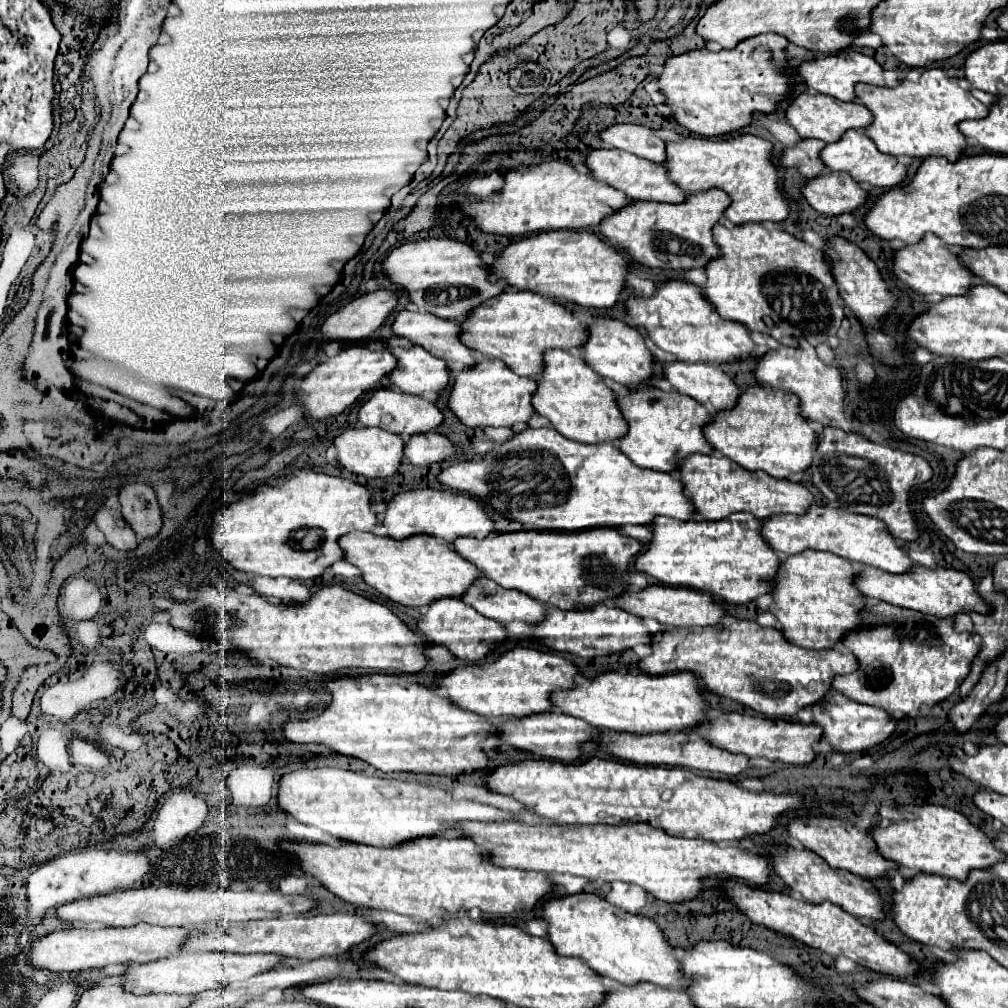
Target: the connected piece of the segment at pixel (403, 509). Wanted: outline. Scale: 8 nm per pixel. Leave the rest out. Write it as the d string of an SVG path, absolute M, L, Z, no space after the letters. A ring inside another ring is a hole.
M414 489L398 493L386 509L386 519L382 521L392 539L408 539L412 535L432 535L446 543L454 543L458 537L484 539L496 533L496 525L482 507L482 503L468 493L460 491L440 491L440 489Z

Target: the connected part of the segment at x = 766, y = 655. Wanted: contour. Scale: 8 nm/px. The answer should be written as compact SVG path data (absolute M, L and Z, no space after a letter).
M736 621L728 629L674 629L656 637L654 653L640 661L650 675L688 671L696 673L706 687L722 697L734 699L768 717L792 717L800 709L820 703L832 687L836 675L858 669L852 651L812 653L788 643L780 631L766 629L754 621Z

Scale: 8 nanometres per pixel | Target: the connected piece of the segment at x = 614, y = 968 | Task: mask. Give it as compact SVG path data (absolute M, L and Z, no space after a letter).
M592 893L550 899L542 905L542 915L548 923L548 937L556 951L566 957L580 957L604 977L622 985L654 983L678 991L690 987L680 961L672 953L674 947L664 939L660 927L642 915L626 913Z

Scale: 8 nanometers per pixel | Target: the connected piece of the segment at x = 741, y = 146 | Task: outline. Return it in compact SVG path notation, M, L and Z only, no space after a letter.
M736 133L736 137L716 139L686 137L682 141L668 143L668 161L664 165L672 181L686 193L708 191L714 187L726 191L732 197L732 205L724 217L736 225L762 221L780 223L790 215L790 205L778 187L774 147L766 139L740 133Z

